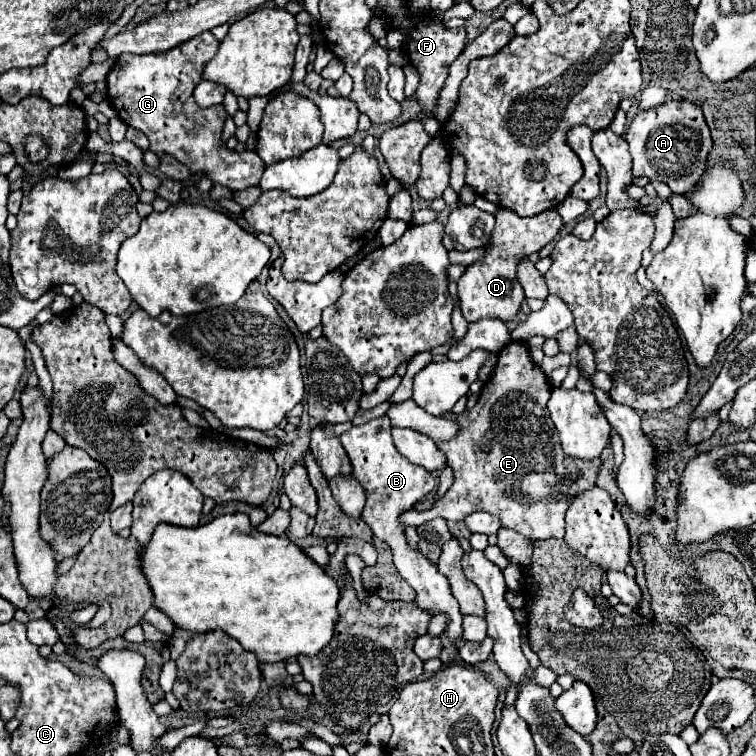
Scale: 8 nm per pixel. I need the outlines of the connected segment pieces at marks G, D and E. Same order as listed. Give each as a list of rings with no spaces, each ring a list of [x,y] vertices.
[[[201,33],[175,49],[153,55],[119,55],[107,75],[109,103],[117,115],[137,131],[143,131],[151,141],[151,151],[157,155],[169,153],[179,163],[189,167],[193,175],[205,175],[213,185],[243,191],[259,185],[265,163],[255,151],[229,151],[221,139],[227,111],[223,105],[203,109],[193,99],[193,89],[201,81],[207,61],[217,53],[219,41],[209,33]]]
[[[499,209],[499,213],[495,217],[497,217],[497,225],[493,229],[493,241],[489,241],[487,255],[483,259],[479,259],[477,263],[469,265],[467,271],[457,281],[461,311],[469,323],[485,319],[485,317],[489,317],[489,319],[495,317],[495,319],[501,319],[503,323],[515,319],[515,315],[525,299],[523,287],[519,285],[517,273],[515,273],[519,257],[530,256],[541,250],[557,237],[557,233],[563,227],[563,221],[555,209],[543,211],[533,217],[519,217],[513,211]]]
[[[521,341],[505,345],[475,407],[459,415],[451,411],[441,415],[459,425],[453,439],[437,443],[455,475],[451,489],[427,511],[405,511],[401,523],[405,527],[419,527],[435,517],[463,521],[469,513],[487,511],[499,517],[503,527],[525,537],[563,539],[563,517],[569,501],[595,485],[601,461],[577,461],[561,453],[547,411],[549,395],[551,385],[541,367],[531,361],[527,345]]]

